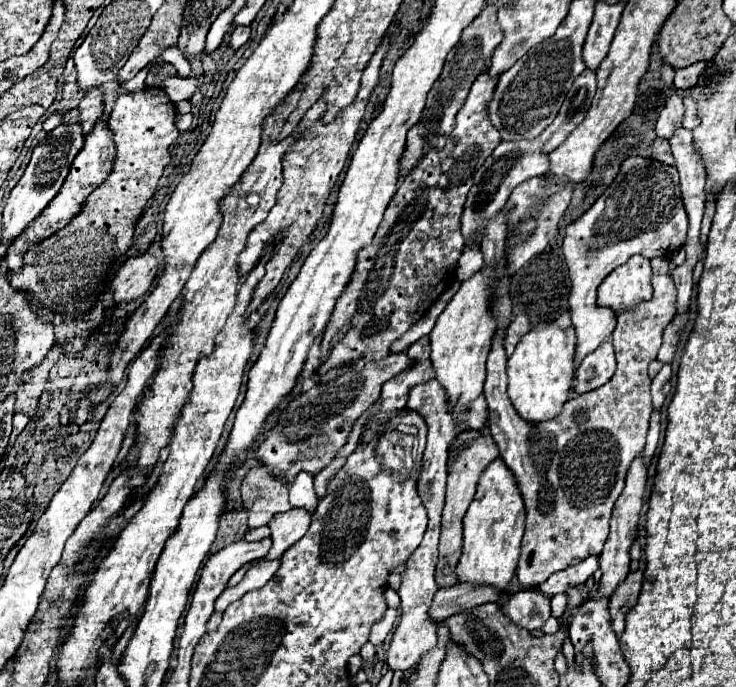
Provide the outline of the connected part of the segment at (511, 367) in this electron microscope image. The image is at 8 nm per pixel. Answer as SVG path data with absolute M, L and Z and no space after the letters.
M569 313L559 315L555 321L535 325L523 341L517 343L513 355L507 359L507 393L517 413L527 421L545 421L559 415L561 407L569 399L573 383L573 353L575 353L575 329Z

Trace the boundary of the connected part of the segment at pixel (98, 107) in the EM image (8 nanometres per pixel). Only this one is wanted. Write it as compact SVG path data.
M89 89L85 95L83 95L83 99L79 101L79 123L81 123L81 129L83 129L83 133L87 135L91 129L93 129L93 125L95 125L95 121L101 117L101 113L103 113L103 93L101 93L101 89Z

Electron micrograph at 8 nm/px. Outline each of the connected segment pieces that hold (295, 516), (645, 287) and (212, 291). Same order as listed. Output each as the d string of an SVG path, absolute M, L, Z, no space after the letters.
M291 509L274 514L273 519L268 523L273 549L265 557L279 559L287 547L297 543L307 533L309 523L311 523L311 513L307 509Z
M635 255L605 277L599 285L597 303L619 313L635 307L639 301L651 299L651 295L651 263L643 255Z
M301 77L301 81L297 83L297 87L295 87L295 89L281 101L281 105L263 121L261 147L259 147L257 157L255 157L255 161L251 163L251 169L247 169L245 175L241 177L241 181L239 181L239 185L235 187L235 191L231 191L231 193L221 201L221 205L223 205L223 225L221 225L221 229L219 229L219 233L217 233L217 239L215 239L215 241L203 251L203 255L199 257L197 265L195 265L195 269L193 269L193 273L191 273L191 277L189 277L189 281L187 281L187 285L185 285L185 295L183 295L185 303L183 303L181 321L177 323L175 331L169 335L167 345L165 345L163 351L161 351L161 359L159 359L159 367L157 367L157 373L155 373L155 377L153 377L153 383L151 383L149 391L143 395L141 407L137 409L137 441L139 441L139 445L141 445L141 455L139 455L139 465L141 465L141 467L153 467L153 465L157 463L157 459L159 459L159 457L157 457L159 451L169 443L171 433L173 433L175 417L177 417L177 413L181 413L181 407L183 407L183 403L185 403L187 397L189 397L189 391L191 391L191 375L193 375L193 371L195 371L195 367L197 367L197 361L199 361L199 357L209 355L209 353L213 351L213 347L215 347L215 337L221 333L221 329L223 329L227 317L231 315L231 311L233 311L233 307L235 307L237 285L239 285L237 257L239 257L239 253L245 249L245 243L247 243L249 233L255 229L255 225L259 225L261 221L267 219L271 207L275 205L275 195L277 195L277 191L279 191L279 187L281 187L281 181L283 181L283 177L281 177L281 171L283 171L283 167L281 167L281 165L283 165L283 153L287 153L287 149L289 149L291 145L295 145L295 141L297 141L295 133L287 135L283 141L279 139L279 135L281 135L281 127L283 127L285 119L287 119L289 113L295 109L297 101L299 101L299 97L301 97L303 87L305 87L305 81L303 81L303 77Z

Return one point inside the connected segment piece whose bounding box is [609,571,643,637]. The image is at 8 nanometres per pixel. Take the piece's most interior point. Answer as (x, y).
(625, 596)

